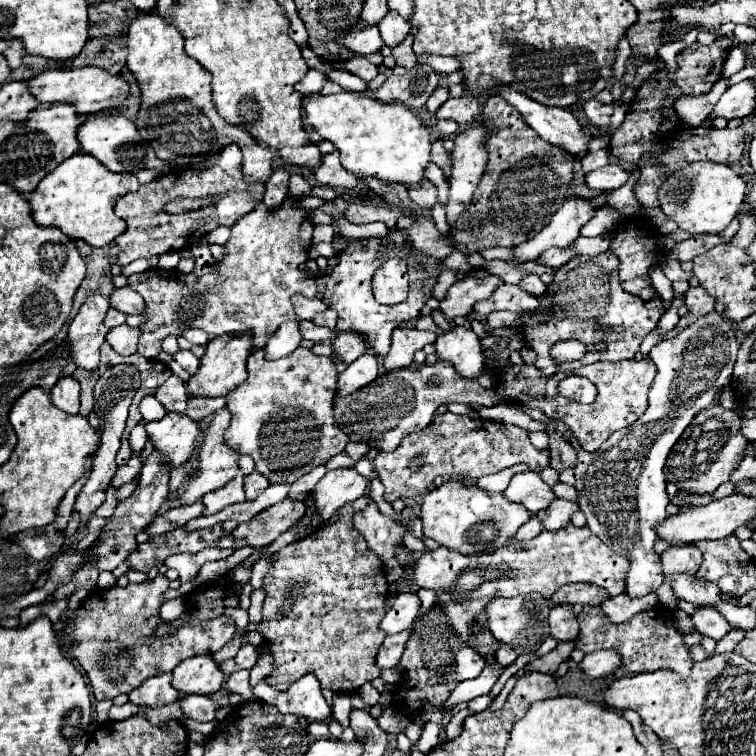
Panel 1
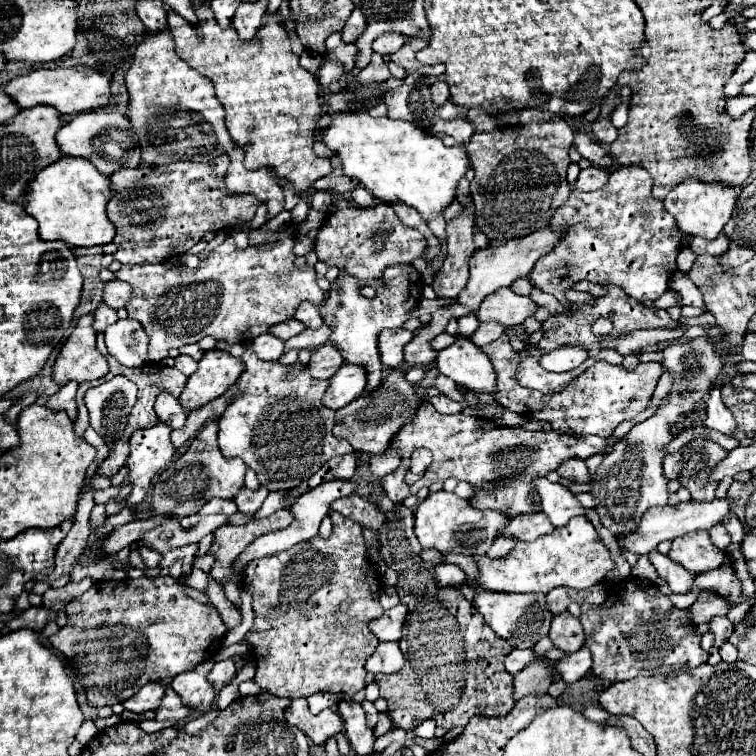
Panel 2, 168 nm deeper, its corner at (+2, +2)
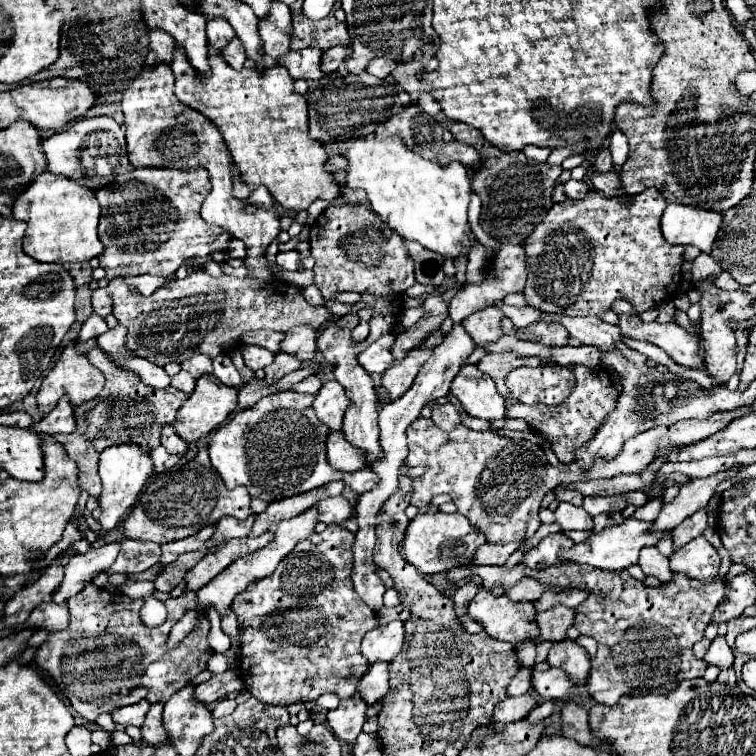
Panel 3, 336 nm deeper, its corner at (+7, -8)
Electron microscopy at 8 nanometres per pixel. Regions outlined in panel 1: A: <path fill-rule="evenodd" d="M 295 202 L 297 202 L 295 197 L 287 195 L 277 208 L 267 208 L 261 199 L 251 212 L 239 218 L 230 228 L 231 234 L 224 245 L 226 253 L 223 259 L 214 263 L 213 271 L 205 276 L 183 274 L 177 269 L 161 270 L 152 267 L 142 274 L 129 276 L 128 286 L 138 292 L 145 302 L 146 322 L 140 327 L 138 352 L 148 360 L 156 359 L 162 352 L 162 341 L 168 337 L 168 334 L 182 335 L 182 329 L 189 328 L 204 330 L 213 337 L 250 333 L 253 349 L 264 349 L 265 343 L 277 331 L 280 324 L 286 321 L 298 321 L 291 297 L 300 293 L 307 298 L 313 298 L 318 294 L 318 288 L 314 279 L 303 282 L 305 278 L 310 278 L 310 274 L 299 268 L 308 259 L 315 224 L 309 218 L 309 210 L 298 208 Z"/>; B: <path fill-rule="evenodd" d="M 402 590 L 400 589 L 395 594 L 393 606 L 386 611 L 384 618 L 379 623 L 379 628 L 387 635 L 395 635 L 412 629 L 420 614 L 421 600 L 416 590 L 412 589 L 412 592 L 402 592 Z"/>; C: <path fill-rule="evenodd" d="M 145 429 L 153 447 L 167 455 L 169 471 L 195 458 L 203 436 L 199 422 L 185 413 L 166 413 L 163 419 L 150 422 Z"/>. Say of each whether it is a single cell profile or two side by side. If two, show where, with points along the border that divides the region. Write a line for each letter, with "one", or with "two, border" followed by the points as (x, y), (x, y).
A: one
B: one
C: one

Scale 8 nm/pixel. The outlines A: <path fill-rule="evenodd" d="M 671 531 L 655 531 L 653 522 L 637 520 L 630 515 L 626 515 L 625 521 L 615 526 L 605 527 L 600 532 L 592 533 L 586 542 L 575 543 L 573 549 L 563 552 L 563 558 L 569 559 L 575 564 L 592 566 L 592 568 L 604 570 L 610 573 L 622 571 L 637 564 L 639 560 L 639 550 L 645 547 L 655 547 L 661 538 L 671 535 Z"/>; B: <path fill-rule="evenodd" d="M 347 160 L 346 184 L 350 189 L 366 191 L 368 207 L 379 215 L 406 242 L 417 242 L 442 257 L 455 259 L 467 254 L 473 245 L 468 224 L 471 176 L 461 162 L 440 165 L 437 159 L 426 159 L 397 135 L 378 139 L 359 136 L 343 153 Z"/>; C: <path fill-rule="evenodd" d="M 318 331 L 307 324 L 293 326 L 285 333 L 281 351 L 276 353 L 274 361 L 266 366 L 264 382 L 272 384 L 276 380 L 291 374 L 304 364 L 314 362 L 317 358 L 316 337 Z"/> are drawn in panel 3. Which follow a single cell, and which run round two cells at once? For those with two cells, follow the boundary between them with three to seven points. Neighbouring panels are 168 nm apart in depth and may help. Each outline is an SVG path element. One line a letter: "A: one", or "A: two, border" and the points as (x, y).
A: one
B: one
C: two, border (281, 351), (293, 353), (304, 363)

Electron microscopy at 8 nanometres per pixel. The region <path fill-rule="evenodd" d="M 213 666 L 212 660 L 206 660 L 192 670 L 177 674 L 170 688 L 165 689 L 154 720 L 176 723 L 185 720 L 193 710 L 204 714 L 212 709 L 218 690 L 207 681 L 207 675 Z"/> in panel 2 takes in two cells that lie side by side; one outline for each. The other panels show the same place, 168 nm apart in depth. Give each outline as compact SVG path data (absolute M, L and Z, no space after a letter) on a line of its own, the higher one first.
M212 660L203 661L192 670L177 674L170 684L181 703L199 714L207 713L212 709L217 699L218 690L207 681L207 675L213 666Z
M170 687L165 689L159 708L155 710L154 720L158 720L159 722L169 721L176 723L180 720L185 720L191 713L192 710L181 703L177 693Z

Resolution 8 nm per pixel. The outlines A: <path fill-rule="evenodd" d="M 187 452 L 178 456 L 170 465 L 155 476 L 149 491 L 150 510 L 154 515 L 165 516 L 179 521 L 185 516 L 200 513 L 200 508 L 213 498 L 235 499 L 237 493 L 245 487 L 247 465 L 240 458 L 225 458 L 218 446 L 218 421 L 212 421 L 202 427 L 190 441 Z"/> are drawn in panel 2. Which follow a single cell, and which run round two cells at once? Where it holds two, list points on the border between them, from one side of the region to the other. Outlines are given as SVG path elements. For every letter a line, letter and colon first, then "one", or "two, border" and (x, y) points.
A: one

